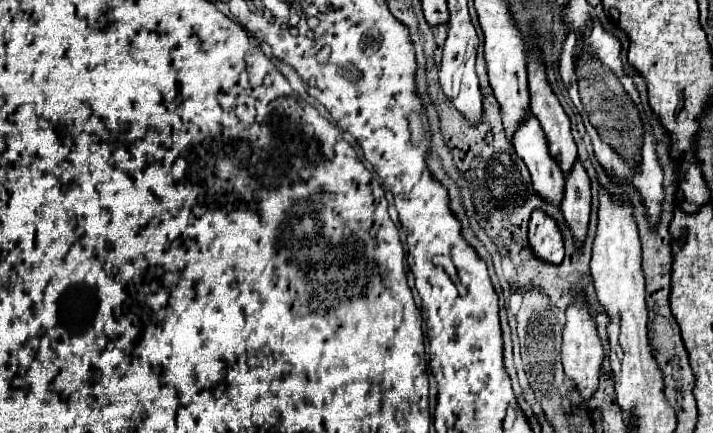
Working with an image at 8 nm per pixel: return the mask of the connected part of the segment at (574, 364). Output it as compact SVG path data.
M575 298L575 302L567 308L567 324L563 330L563 352L561 354L563 354L565 376L575 382L581 398L589 400L597 390L599 370L601 370L601 362L603 362L603 348L601 348L597 328L589 316L587 302L583 298Z

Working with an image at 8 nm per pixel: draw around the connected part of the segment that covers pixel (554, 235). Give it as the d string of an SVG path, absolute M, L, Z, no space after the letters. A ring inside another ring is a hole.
M533 212L529 220L529 246L533 254L549 264L559 264L563 260L563 238L547 214Z

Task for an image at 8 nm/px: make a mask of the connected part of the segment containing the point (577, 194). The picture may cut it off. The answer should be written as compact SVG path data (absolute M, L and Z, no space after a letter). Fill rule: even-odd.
M579 160L565 178L565 198L561 202L561 212L573 234L575 246L581 246L585 242L591 216L591 186L589 176Z

